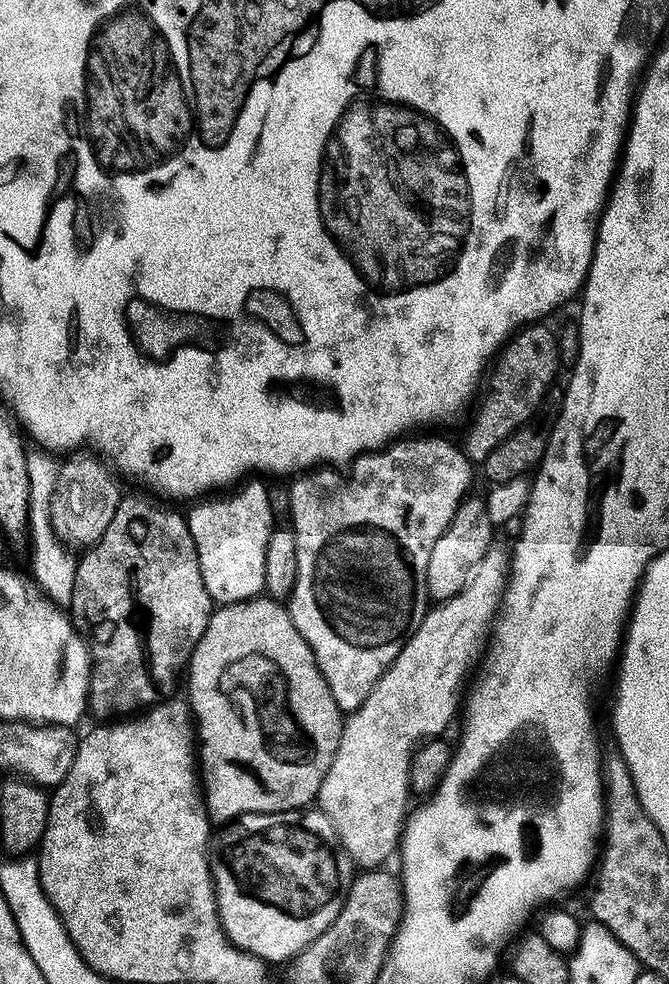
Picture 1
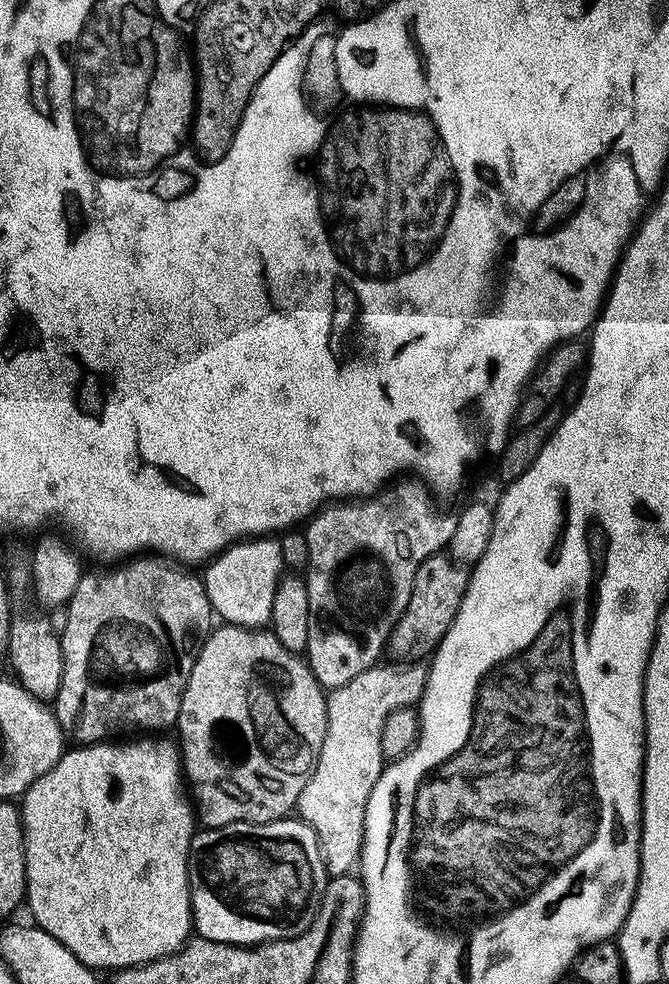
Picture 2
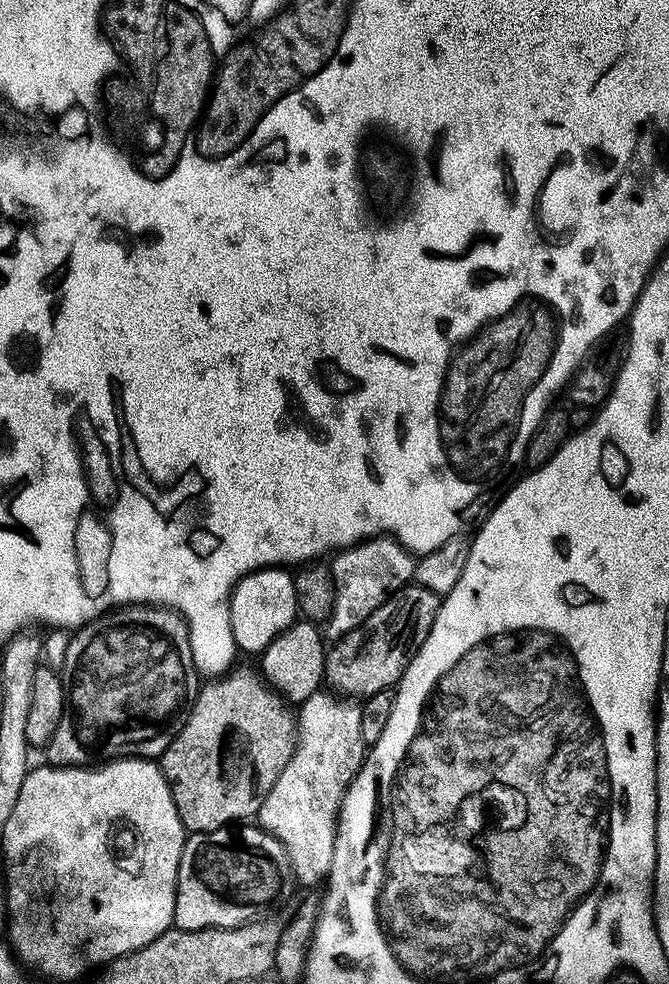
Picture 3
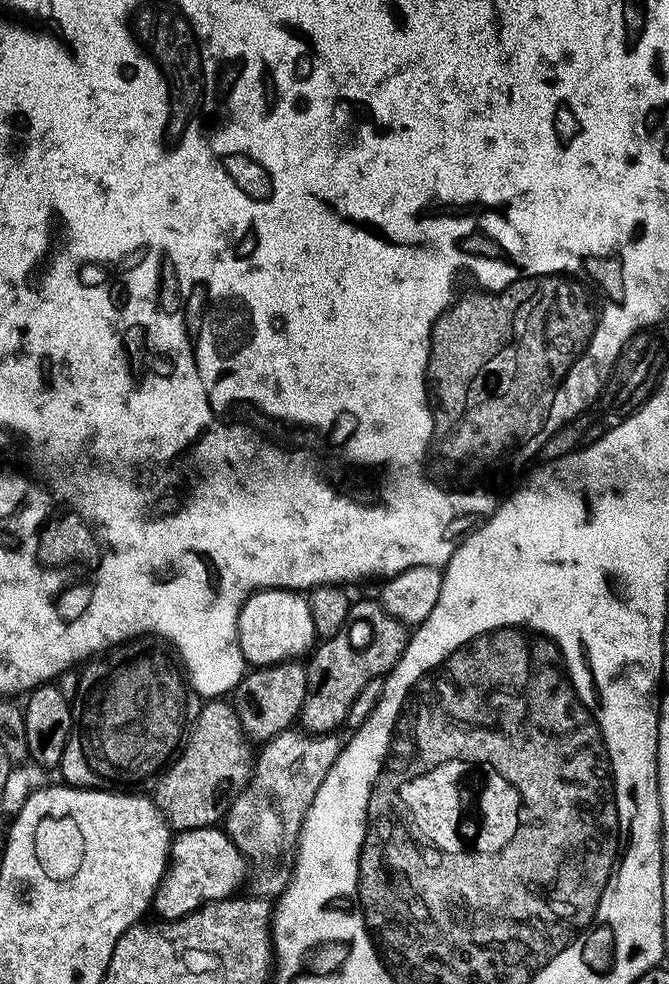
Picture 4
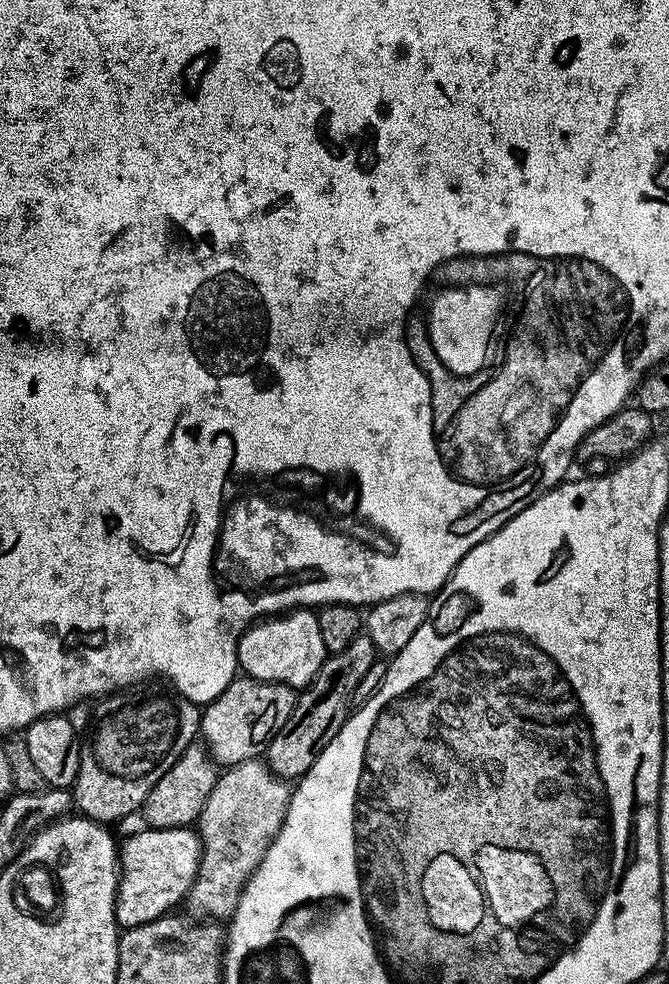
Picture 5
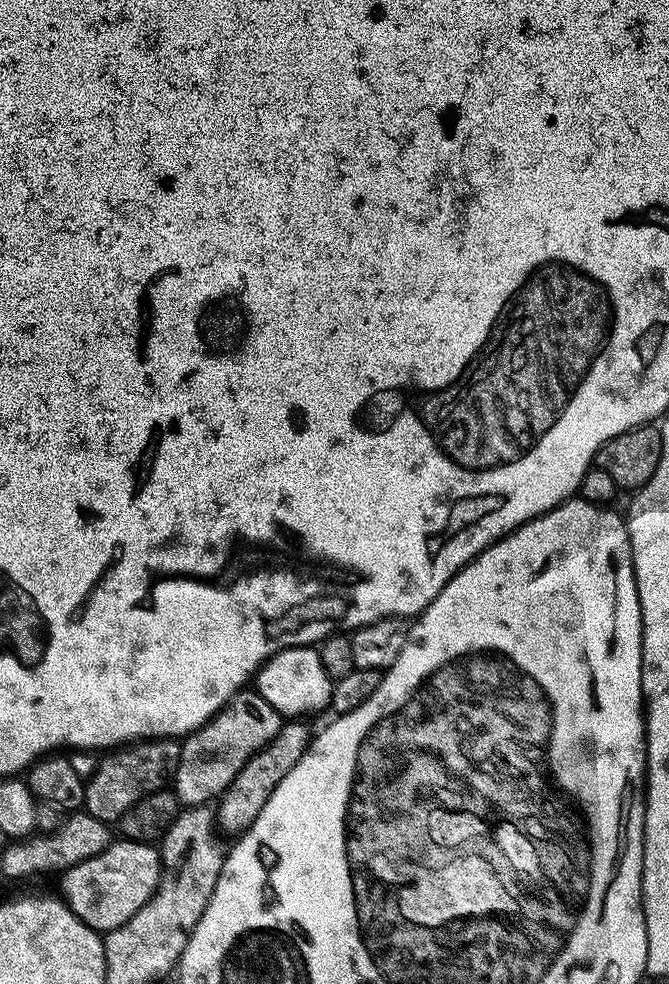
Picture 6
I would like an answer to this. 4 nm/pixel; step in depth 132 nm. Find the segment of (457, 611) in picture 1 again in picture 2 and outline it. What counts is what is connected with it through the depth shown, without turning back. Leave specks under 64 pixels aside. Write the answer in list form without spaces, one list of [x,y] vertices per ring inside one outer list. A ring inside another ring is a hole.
[[[385,662],[368,668],[346,686],[327,693],[326,738],[295,811],[318,834],[324,865],[332,876],[347,876],[359,865],[370,790],[378,782],[385,758],[380,749],[382,726],[395,708],[415,705],[424,694],[428,669],[420,662]]]

